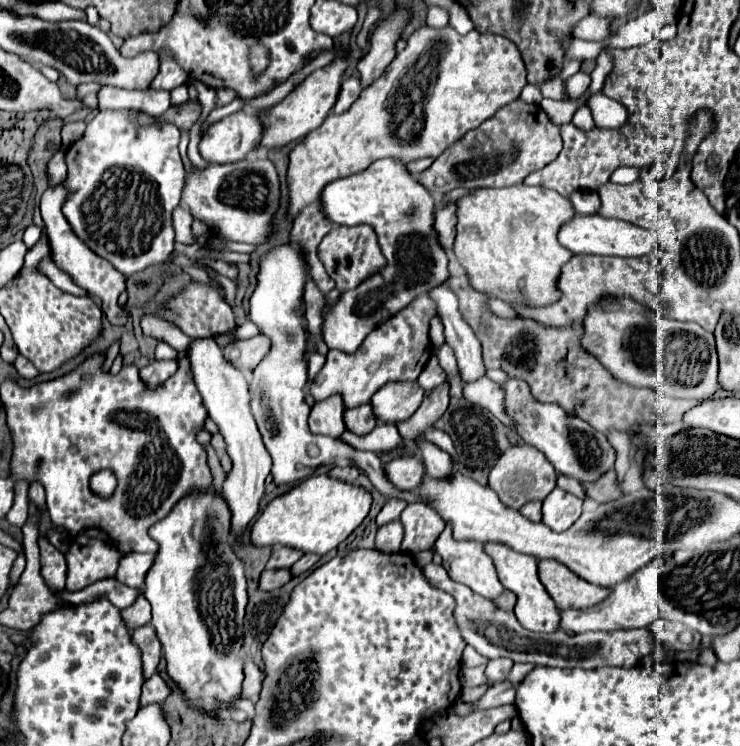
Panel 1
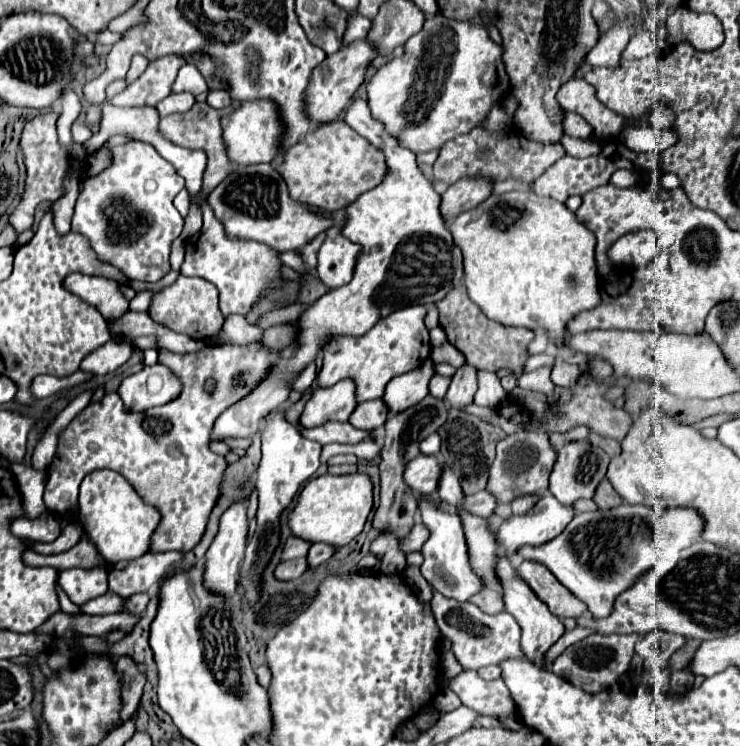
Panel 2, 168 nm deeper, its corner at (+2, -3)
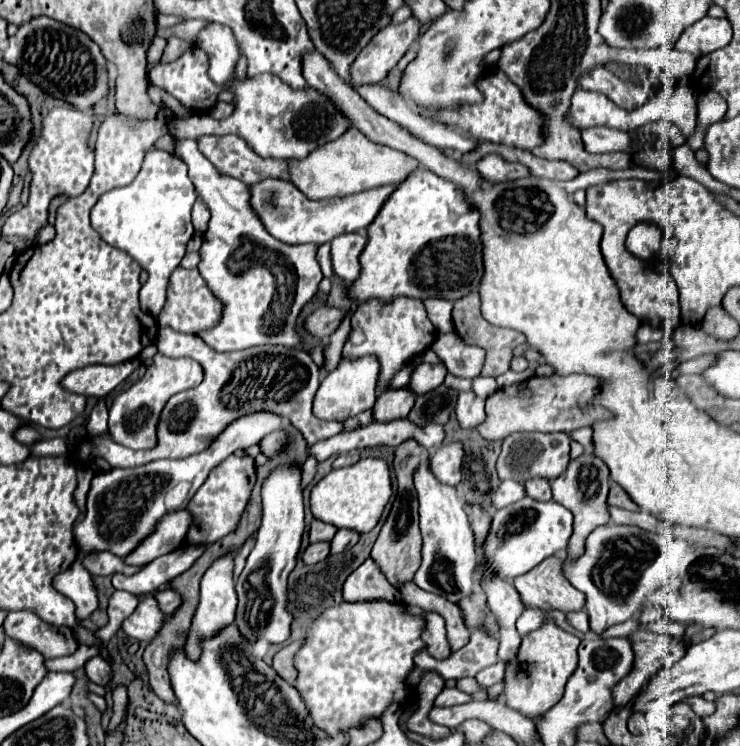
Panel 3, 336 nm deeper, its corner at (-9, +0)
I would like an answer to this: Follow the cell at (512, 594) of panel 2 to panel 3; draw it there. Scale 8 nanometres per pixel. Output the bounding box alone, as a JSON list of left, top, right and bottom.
[504,624,580,720]

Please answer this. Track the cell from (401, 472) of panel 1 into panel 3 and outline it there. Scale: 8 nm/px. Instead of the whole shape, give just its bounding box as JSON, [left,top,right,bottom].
[430,442,464,486]

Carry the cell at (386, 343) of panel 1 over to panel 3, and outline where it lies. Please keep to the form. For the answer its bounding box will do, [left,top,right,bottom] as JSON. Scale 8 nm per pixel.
[344,296,436,392]

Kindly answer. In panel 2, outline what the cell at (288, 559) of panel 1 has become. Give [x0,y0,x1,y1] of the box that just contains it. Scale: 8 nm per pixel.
[281,537,311,561]

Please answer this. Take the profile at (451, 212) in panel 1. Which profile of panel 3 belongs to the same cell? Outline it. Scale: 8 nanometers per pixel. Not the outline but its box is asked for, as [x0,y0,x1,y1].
[476,156,530,182]

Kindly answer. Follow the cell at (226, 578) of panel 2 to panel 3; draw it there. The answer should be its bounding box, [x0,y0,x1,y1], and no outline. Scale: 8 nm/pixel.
[184,554,236,660]

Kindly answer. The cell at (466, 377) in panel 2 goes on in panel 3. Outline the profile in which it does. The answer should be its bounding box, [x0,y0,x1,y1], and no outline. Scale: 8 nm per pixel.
[456,392,484,428]

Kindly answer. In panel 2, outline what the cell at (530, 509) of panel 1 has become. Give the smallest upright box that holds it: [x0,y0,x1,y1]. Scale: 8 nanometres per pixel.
[511,495,539,515]

